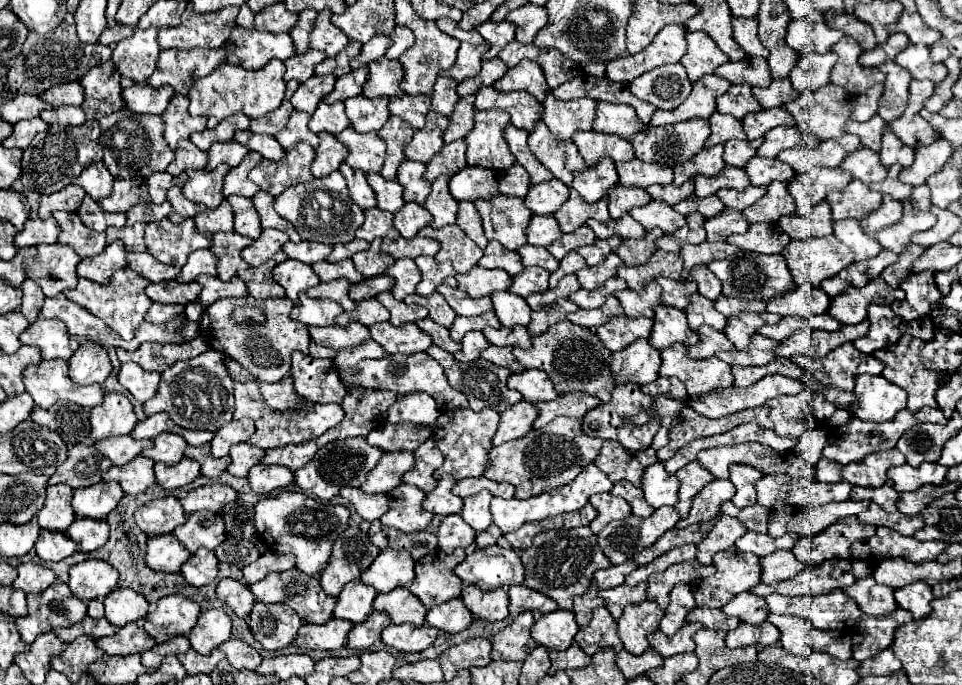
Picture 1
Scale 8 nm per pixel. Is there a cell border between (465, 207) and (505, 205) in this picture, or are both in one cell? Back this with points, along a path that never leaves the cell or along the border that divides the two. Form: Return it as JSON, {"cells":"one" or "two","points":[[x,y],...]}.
{"cells":"two","points":[[475,203],[476,208],[478,209],[480,216],[482,217],[484,234],[486,235],[486,238],[489,241]]}

